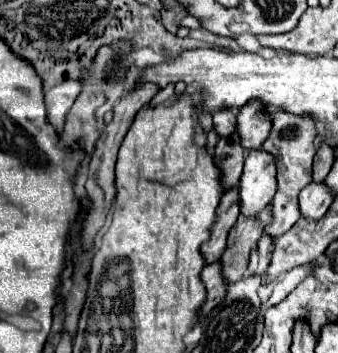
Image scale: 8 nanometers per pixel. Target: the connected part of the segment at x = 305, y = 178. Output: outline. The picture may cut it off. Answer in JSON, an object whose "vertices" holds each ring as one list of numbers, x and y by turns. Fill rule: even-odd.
{"vertices":[[275,111,273,115,273,129,267,141,263,143,263,149,273,153,277,157,277,181,279,189,273,197,273,223,265,227,265,233,283,235,289,231,301,217,299,211,299,191,311,183,311,171,313,171,313,157,315,157,315,143,319,141,319,127,307,119,307,115,287,115,287,111]]}

